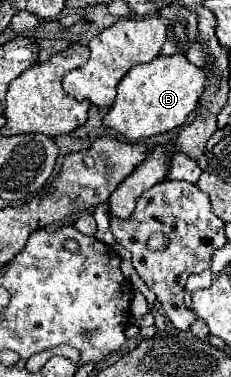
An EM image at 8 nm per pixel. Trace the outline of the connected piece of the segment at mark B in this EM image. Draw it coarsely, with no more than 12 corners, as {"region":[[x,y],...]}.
{"region":[[184,54],[138,64],[102,120],[130,142],[196,110],[204,72]]}

